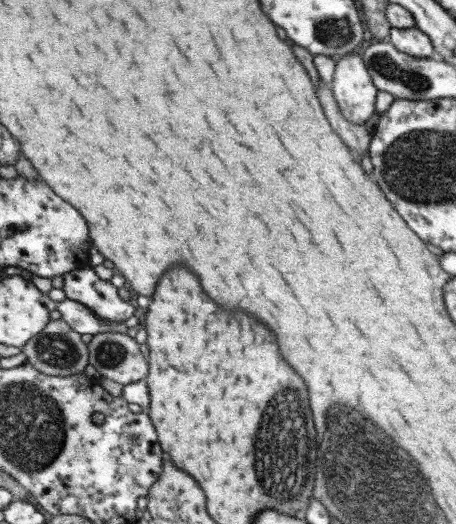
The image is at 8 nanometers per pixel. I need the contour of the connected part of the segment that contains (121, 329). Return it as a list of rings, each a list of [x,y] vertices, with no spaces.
[[[64,298],[55,305],[60,313],[60,320],[70,326],[72,331],[80,335],[92,335],[95,338],[104,337],[108,332],[126,334],[124,322],[111,323],[103,321],[94,315],[85,305]]]

